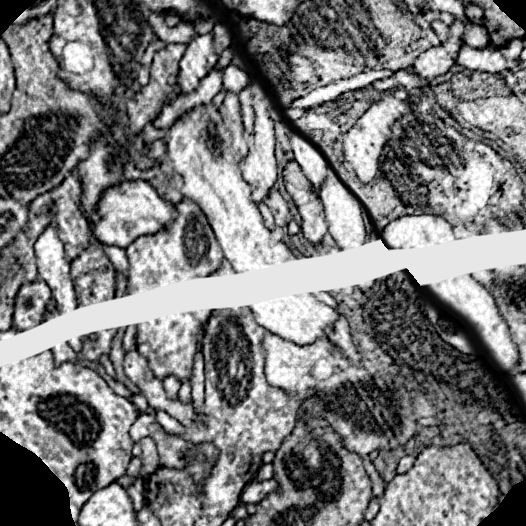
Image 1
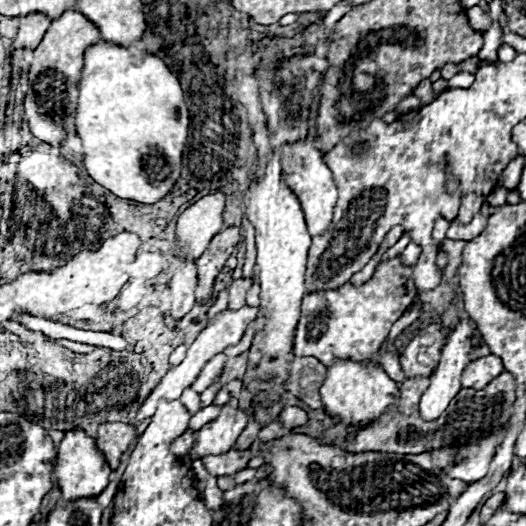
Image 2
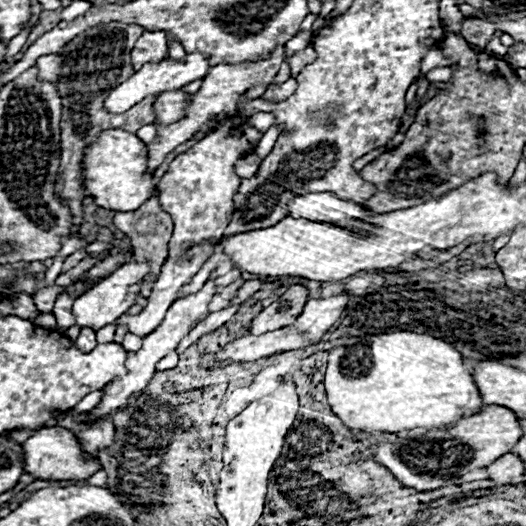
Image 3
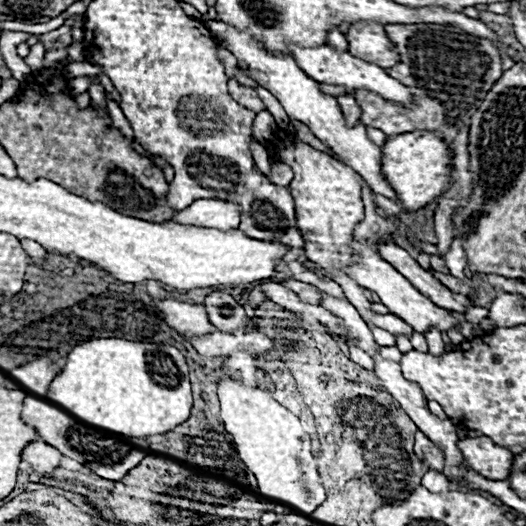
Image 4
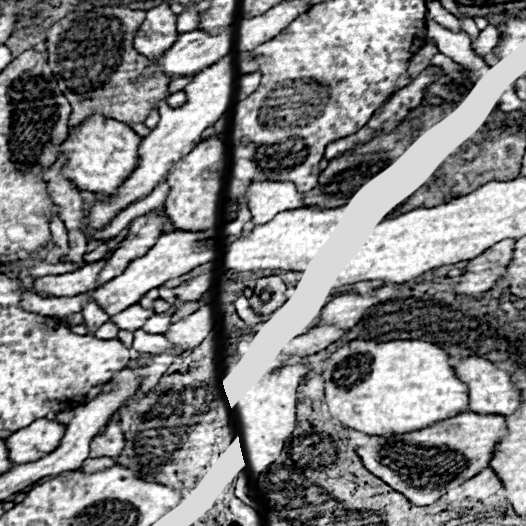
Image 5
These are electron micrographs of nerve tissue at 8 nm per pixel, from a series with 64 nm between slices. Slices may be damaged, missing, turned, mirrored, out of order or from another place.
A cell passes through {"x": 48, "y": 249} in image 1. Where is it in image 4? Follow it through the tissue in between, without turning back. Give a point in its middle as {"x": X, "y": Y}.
{"x": 324, "y": 65}

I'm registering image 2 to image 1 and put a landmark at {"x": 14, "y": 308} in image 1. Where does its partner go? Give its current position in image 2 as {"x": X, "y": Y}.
{"x": 495, "y": 380}

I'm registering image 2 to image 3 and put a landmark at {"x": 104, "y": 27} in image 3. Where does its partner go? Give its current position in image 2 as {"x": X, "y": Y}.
{"x": 509, "y": 412}

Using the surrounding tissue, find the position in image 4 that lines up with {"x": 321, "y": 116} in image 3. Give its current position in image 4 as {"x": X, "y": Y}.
{"x": 201, "y": 119}

